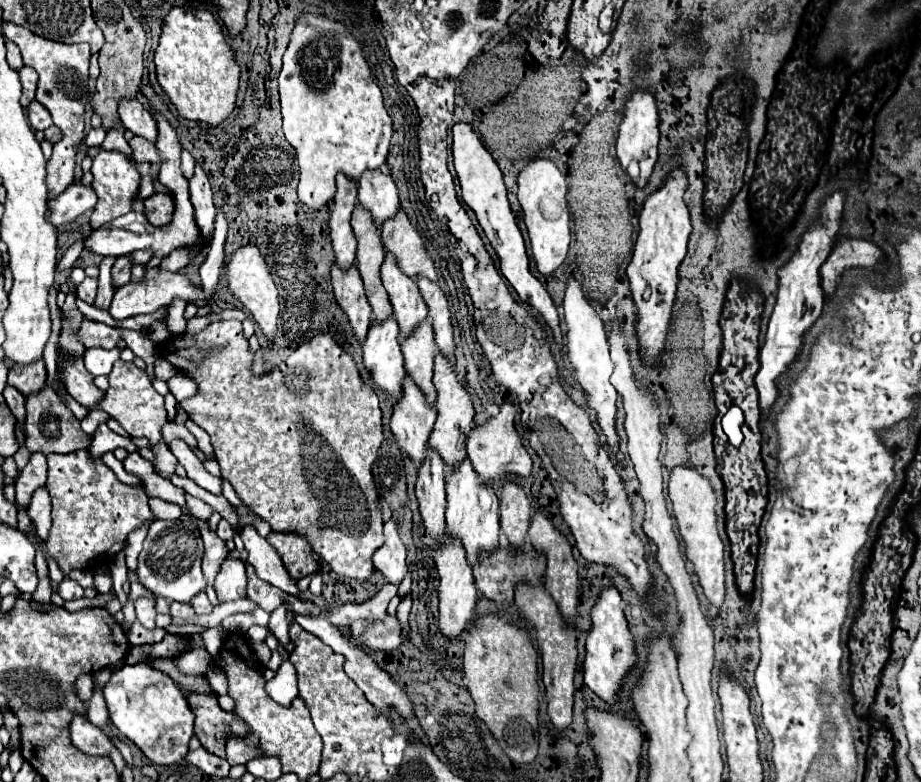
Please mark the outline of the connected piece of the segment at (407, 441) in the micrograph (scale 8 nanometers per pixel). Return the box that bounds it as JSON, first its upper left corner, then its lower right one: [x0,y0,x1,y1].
[391,377,437,467]

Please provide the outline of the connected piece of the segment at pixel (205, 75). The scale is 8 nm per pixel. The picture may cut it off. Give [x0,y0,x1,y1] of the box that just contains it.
[155,7,239,127]

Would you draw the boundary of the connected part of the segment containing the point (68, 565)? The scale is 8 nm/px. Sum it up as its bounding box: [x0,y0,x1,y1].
[45,451,153,575]

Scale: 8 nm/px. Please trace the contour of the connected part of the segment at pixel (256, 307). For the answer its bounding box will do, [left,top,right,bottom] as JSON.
[225,245,279,343]

